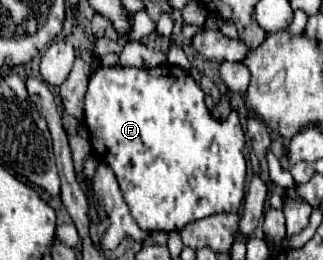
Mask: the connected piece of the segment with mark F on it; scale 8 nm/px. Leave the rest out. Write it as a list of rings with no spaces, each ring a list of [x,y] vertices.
[[[163,64],[157,68],[125,68],[125,66],[111,66],[111,68],[97,68],[91,78],[89,78],[89,90],[85,96],[85,122],[87,122],[87,130],[89,130],[89,142],[93,148],[93,154],[97,156],[97,160],[109,164],[119,180],[121,192],[125,196],[125,202],[137,222],[137,226],[151,234],[151,232],[171,232],[171,230],[181,230],[185,224],[201,220],[205,216],[211,214],[219,214],[219,212],[239,212],[243,198],[245,198],[245,158],[243,158],[243,146],[245,146],[245,136],[237,118],[237,112],[231,112],[229,118],[225,122],[215,120],[209,110],[203,104],[205,92],[195,84],[195,80],[181,70],[179,66],[171,66],[171,64]]]

